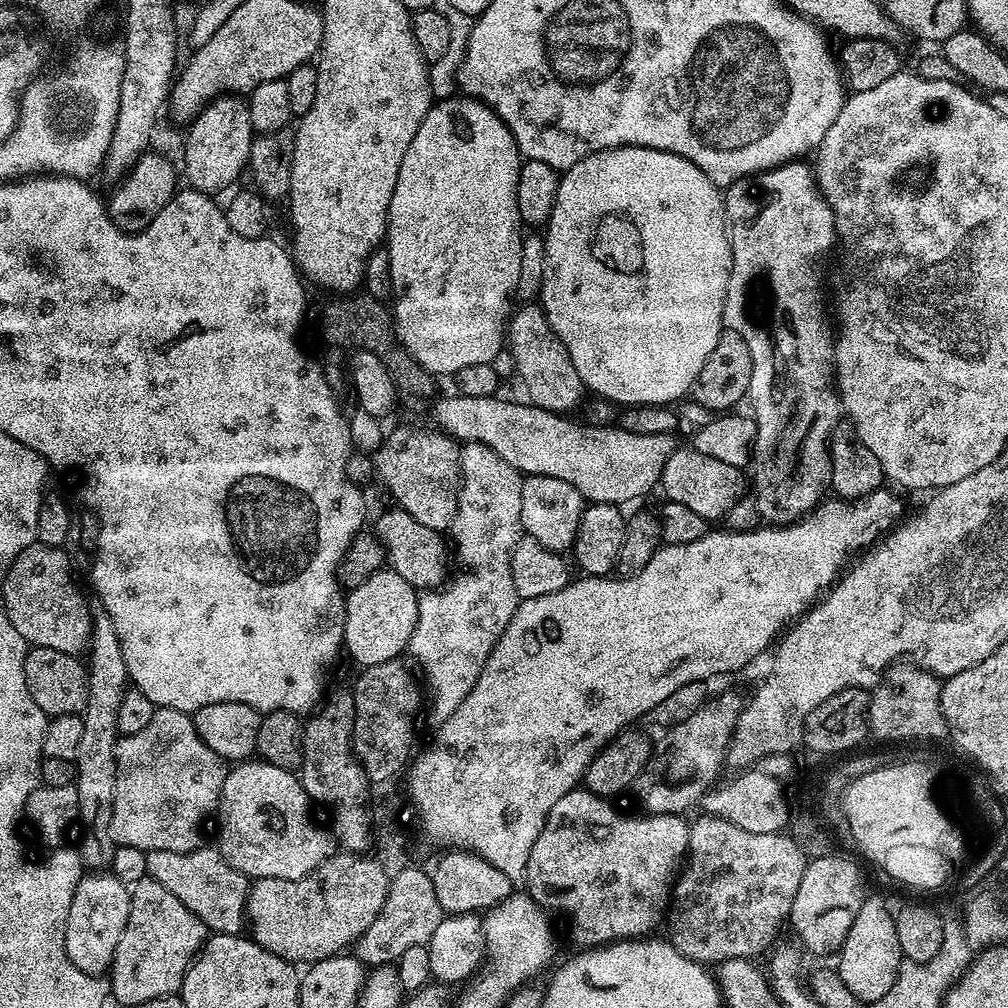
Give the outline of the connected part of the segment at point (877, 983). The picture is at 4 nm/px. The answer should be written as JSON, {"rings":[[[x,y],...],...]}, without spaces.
{"rings":[[[869,895],[850,926],[850,934],[846,934],[846,942],[840,947],[838,959],[842,981],[860,1001],[871,1006],[876,999],[882,998],[895,984],[902,961],[893,909],[888,909],[878,897]]]}

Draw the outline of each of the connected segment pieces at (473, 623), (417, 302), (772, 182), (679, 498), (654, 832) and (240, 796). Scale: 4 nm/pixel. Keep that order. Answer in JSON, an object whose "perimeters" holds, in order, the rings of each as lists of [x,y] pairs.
{"perimeters":[[[[469,440],[461,447],[460,493],[450,529],[452,540],[456,543],[456,556],[460,559],[460,573],[453,580],[451,577],[439,590],[428,590],[420,596],[418,622],[414,626],[410,645],[410,653],[420,663],[420,668],[428,679],[428,688],[432,691],[432,712],[437,721],[450,718],[450,714],[454,714],[454,710],[462,706],[462,698],[466,698],[474,682],[478,682],[478,674],[482,674],[489,654],[506,630],[510,618],[516,613],[518,597],[511,577],[509,553],[522,535],[521,483],[522,473],[510,466],[506,458],[498,458],[498,454],[490,446],[477,440]]],[[[455,94],[444,99],[437,99],[431,110],[426,114],[426,118],[422,118],[422,126],[418,126],[418,134],[414,134],[414,142],[410,142],[410,146],[406,149],[406,158],[402,158],[402,170],[398,170],[398,182],[394,186],[394,194],[390,198],[390,206],[388,207],[388,231],[386,233],[386,247],[388,249],[388,257],[390,258],[390,278],[392,279],[392,295],[394,297],[394,323],[396,325],[396,339],[400,341],[400,345],[404,347],[427,372],[439,374],[439,372],[448,372],[454,374],[458,370],[462,370],[462,366],[474,366],[475,364],[490,364],[494,358],[494,354],[498,354],[506,344],[506,325],[510,319],[510,309],[514,304],[514,293],[518,286],[518,270],[522,270],[522,232],[516,227],[521,227],[522,221],[518,214],[518,174],[520,173],[520,165],[522,157],[520,148],[516,145],[514,134],[510,134],[510,130],[506,126],[506,122],[502,122],[502,118],[489,104],[483,104],[481,100],[476,100],[473,96],[465,96],[463,94]]],[[[804,162],[779,164],[778,167],[771,168],[769,172],[758,172],[755,176],[748,176],[744,180],[734,182],[723,193],[723,198],[728,241],[732,247],[732,269],[724,303],[724,324],[730,330],[742,334],[742,342],[750,346],[750,362],[752,363],[750,386],[746,397],[747,403],[752,403],[750,415],[756,421],[756,445],[752,448],[750,465],[753,492],[751,495],[756,501],[756,509],[761,521],[772,526],[795,524],[797,520],[821,503],[825,495],[823,494],[824,488],[826,492],[829,487],[832,470],[830,441],[833,430],[842,420],[842,405],[834,387],[834,336],[833,333],[828,333],[828,324],[824,321],[824,296],[820,293],[820,272],[816,269],[820,255],[830,251],[832,243],[834,245],[837,243],[836,219],[832,214],[832,208],[820,194],[813,169],[809,165],[807,168]]],[[[680,446],[674,454],[670,454],[660,475],[658,488],[664,491],[665,501],[673,500],[687,506],[694,510],[694,514],[702,514],[706,521],[720,522],[736,504],[736,479],[739,476],[742,476],[741,469],[726,466],[718,462],[718,458],[710,458],[710,454],[702,454],[697,448]]],[[[563,796],[554,802],[554,810],[546,818],[530,858],[526,862],[523,887],[537,904],[545,909],[561,908],[572,915],[572,936],[580,946],[599,946],[617,940],[644,938],[656,927],[661,927],[669,903],[672,886],[688,855],[689,821],[683,815],[657,816],[592,816],[596,808],[588,804],[584,812],[572,796]]],[[[249,758],[227,769],[224,785],[220,791],[218,817],[220,833],[215,843],[220,857],[242,875],[261,880],[262,878],[286,878],[297,880],[310,874],[317,866],[333,855],[334,841],[327,831],[324,832],[312,821],[313,801],[308,799],[306,790],[300,785],[295,771],[279,768],[259,758]]]]}

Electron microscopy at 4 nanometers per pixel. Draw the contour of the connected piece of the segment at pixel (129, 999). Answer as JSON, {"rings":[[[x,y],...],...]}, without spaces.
{"rings":[[[151,878],[143,879],[131,885],[130,914],[126,918],[126,930],[122,930],[122,938],[118,938],[110,969],[111,999],[132,1006],[177,995],[184,971],[210,935],[198,914],[186,910],[166,886]]]}

